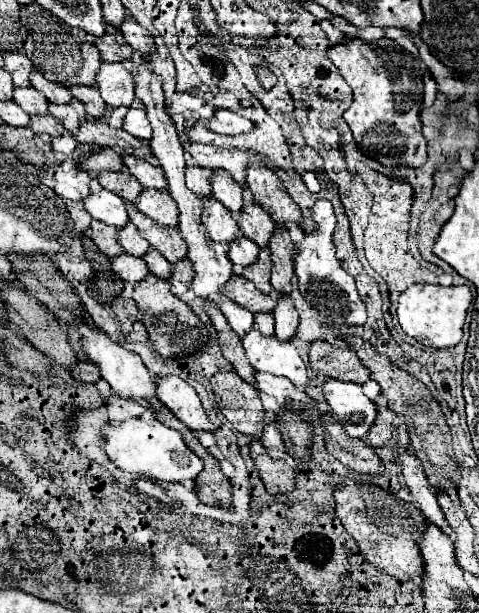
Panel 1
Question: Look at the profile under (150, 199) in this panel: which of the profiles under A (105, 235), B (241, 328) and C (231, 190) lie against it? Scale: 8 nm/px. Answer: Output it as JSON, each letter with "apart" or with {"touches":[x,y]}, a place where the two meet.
{"A":"apart","B":"apart","C":"apart"}

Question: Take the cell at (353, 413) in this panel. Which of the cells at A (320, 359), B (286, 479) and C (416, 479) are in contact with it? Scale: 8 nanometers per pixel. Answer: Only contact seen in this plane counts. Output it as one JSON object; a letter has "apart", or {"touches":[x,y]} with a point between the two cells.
{"A":{"touches":[344,380]},"B":"apart","C":"apart"}

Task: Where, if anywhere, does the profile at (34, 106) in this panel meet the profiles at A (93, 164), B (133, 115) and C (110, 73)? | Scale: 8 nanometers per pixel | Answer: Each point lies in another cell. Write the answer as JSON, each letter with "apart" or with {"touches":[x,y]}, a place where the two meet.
{"A":"apart","B":"apart","C":"apart"}

